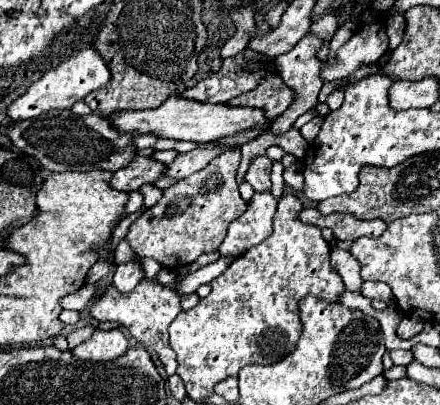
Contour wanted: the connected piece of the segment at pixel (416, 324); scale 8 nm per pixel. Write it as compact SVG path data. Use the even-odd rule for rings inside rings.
M401 319L399 327L397 327L397 335L401 339L411 339L417 333L421 333L421 329L423 329L423 321L421 319Z

